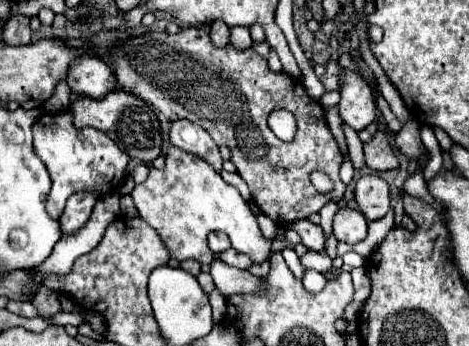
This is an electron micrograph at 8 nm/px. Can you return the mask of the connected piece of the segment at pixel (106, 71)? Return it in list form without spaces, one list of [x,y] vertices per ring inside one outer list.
[[[80,57],[70,65],[66,77],[70,89],[90,99],[104,99],[116,87],[114,73],[98,57]]]

